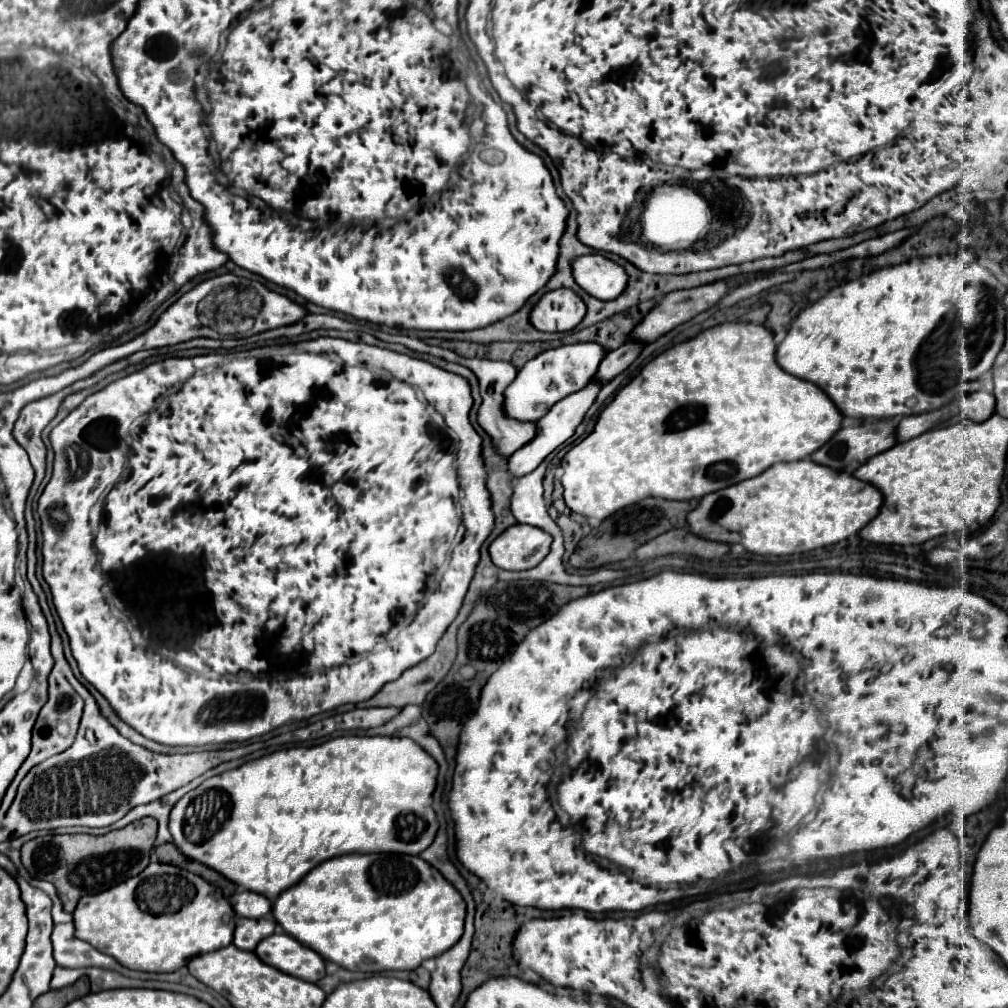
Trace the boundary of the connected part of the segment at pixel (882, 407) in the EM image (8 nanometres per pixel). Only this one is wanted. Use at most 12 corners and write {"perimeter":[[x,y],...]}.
{"perimeter":[[972,251],[834,287],[778,345],[846,417],[928,413],[1004,345]]}

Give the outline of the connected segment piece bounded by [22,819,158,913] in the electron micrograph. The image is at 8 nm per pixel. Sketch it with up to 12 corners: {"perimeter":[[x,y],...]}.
{"perimeter":[[158,823],[22,845],[32,877],[80,897],[142,873]]}

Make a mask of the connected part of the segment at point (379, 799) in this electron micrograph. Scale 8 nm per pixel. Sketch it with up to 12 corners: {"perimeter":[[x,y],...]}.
{"perimeter":[[336,737],[206,779],[172,843],[274,901],[422,853],[438,763]]}

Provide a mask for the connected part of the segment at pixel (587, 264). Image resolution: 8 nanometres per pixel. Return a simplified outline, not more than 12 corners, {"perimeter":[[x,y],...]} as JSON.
{"perimeter":[[602,255],[576,257],[578,285],[600,301],[628,287],[624,267]]}

